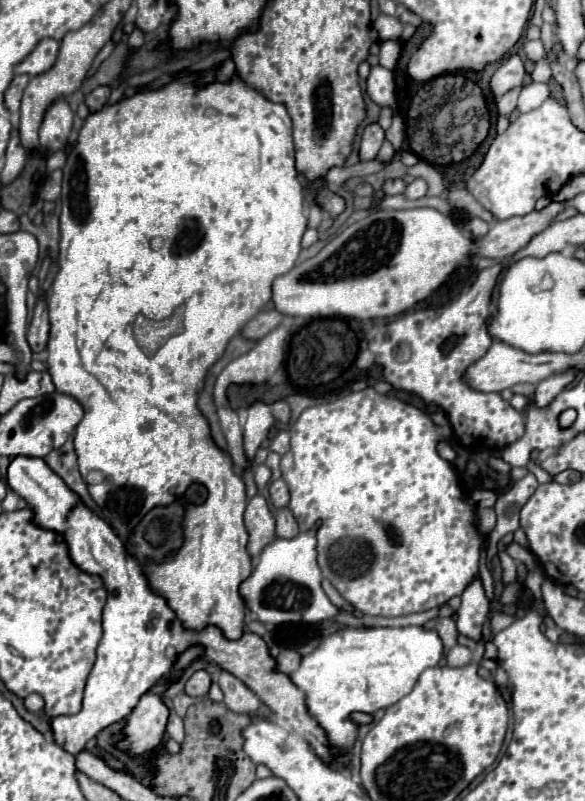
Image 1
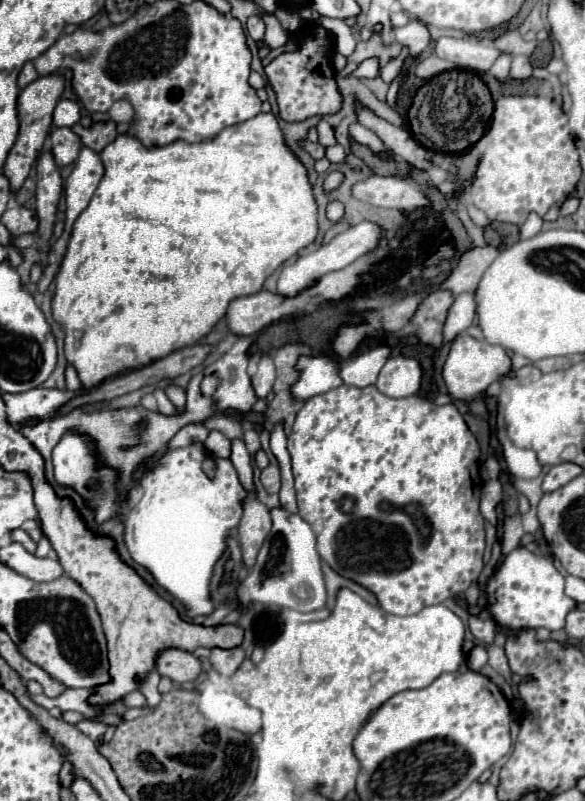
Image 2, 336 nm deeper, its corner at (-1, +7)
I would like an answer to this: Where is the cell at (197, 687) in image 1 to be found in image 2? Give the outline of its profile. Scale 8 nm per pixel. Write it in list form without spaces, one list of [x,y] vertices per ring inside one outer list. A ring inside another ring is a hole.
[[[163,650],[157,658],[157,672],[171,678],[175,684],[185,684],[197,680],[201,674],[201,662],[185,650]]]

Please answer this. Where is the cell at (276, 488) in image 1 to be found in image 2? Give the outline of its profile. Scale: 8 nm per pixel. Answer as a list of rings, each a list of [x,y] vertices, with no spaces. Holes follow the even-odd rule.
[[[267,466],[261,472],[261,484],[265,486],[267,492],[277,494],[279,488],[281,488],[281,472],[279,472],[279,468],[277,466]]]

